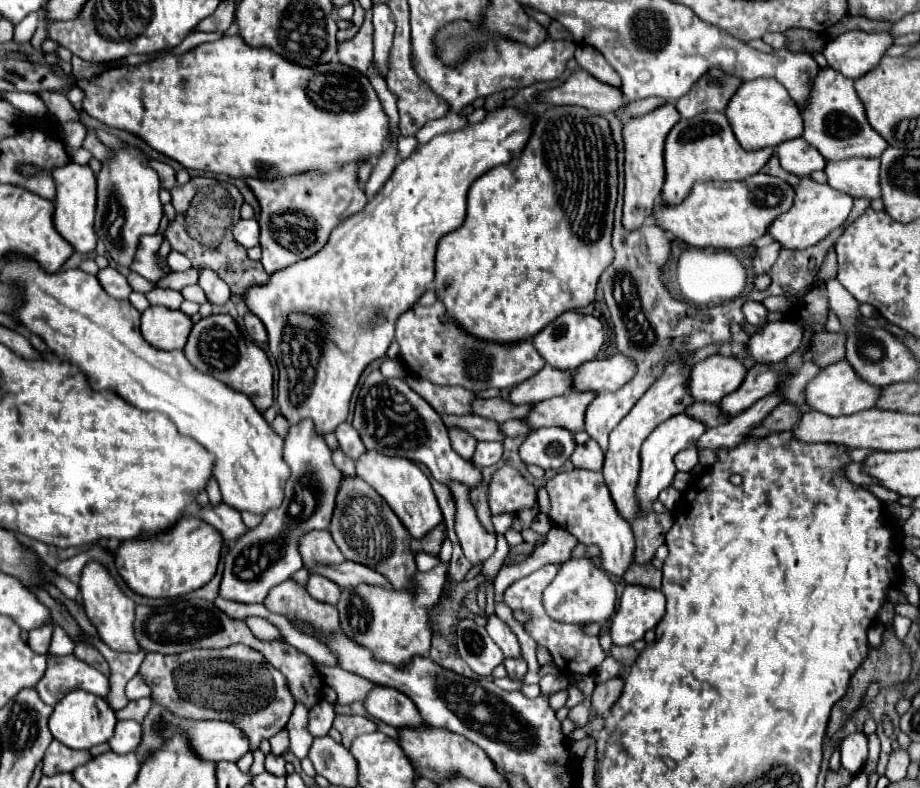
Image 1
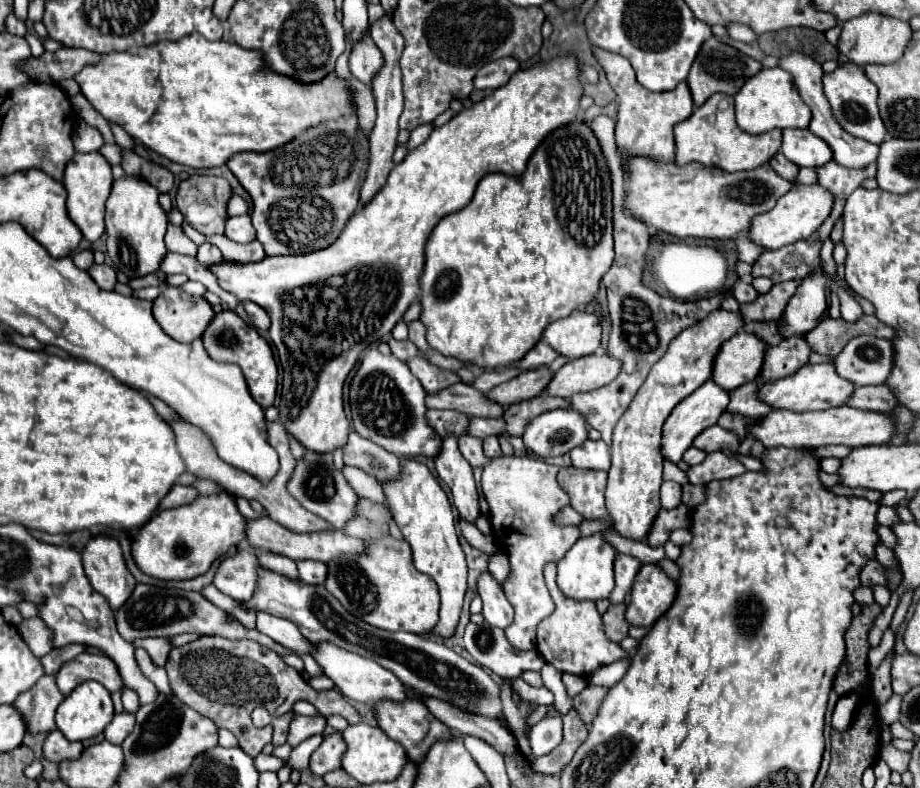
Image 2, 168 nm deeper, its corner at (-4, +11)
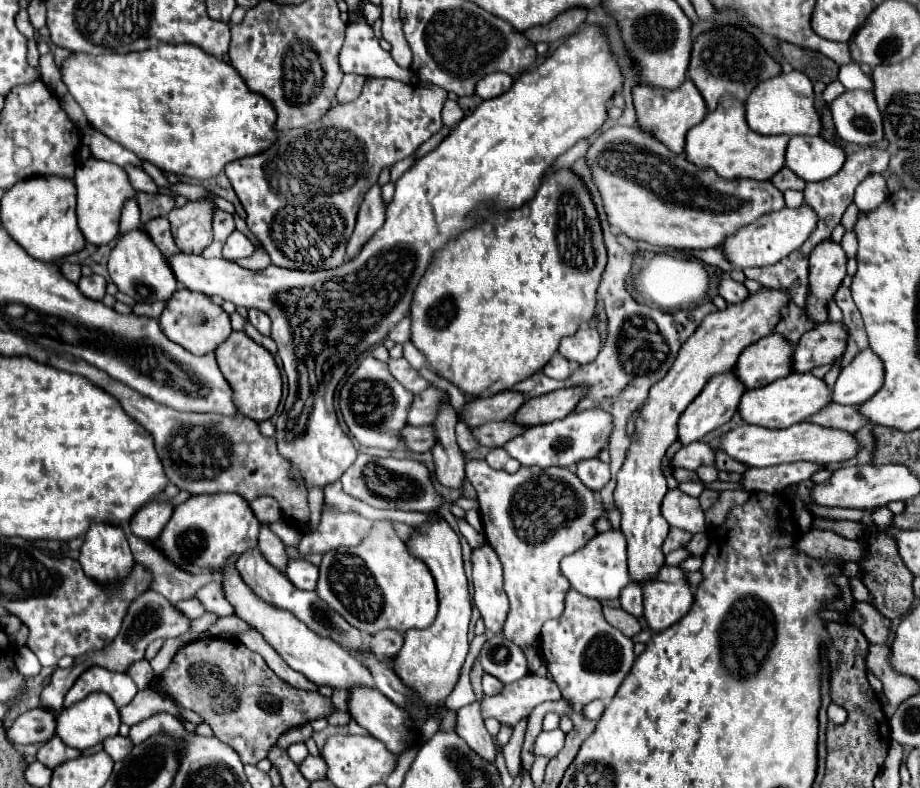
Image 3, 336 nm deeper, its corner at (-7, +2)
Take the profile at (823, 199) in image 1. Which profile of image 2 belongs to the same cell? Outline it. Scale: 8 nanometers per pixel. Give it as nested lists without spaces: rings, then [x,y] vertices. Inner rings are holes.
[[[819,184],[793,186],[787,194],[783,194],[777,200],[773,210],[753,216],[751,226],[749,226],[749,240],[763,250],[777,250],[797,240],[805,240],[825,222],[831,208],[833,208],[833,196]]]

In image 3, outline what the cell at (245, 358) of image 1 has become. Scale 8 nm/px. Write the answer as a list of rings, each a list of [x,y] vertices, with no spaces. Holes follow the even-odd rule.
[[[232,331],[230,337],[222,345],[218,345],[214,353],[222,375],[234,391],[234,403],[240,413],[258,423],[270,419],[276,413],[282,397],[282,377],[270,351],[252,341],[244,331]]]

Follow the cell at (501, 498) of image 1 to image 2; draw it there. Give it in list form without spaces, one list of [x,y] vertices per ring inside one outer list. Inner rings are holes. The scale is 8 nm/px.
[[[463,434],[459,438],[459,448],[471,466],[481,466],[481,490],[491,510],[491,526],[497,538],[499,550],[509,558],[509,578],[503,584],[507,600],[515,608],[515,618],[509,628],[505,628],[507,640],[517,650],[535,648],[537,624],[555,610],[555,604],[545,586],[543,568],[549,562],[557,562],[565,556],[575,540],[579,540],[579,526],[557,526],[555,514],[569,506],[569,494],[557,482],[559,466],[547,464],[543,460],[533,460],[535,456],[501,456],[491,460],[483,454],[481,440]]]

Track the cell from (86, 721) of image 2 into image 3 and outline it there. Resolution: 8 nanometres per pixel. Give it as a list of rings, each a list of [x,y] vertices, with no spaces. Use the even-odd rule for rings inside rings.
[[[90,693],[76,705],[62,709],[56,717],[56,735],[60,735],[68,747],[74,747],[80,751],[94,747],[96,743],[102,743],[106,737],[118,735],[118,727],[120,727],[118,709],[106,693]]]

